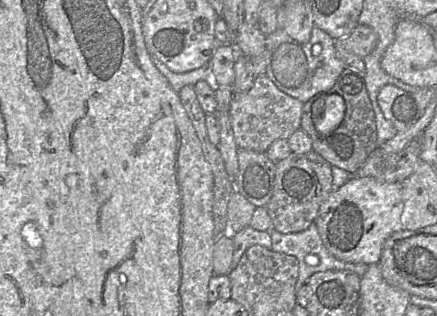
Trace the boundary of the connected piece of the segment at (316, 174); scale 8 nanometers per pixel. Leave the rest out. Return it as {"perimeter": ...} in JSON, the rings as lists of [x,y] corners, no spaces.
{"perimeter":[[[311,150],[307,153],[290,155],[276,163],[273,193],[266,205],[267,213],[272,221],[272,230],[281,234],[297,233],[306,230],[318,214],[320,205],[332,192],[332,166],[320,154]]]}

